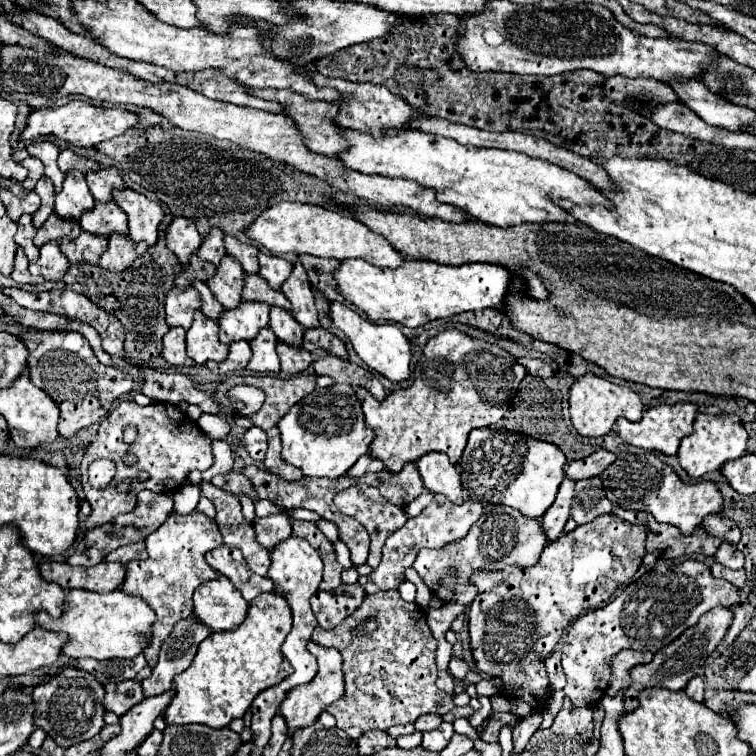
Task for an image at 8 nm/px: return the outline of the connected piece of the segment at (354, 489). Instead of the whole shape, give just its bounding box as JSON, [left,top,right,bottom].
[335,484,407,566]

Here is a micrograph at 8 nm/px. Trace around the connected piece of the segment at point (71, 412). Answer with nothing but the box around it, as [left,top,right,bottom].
[23,330,135,438]

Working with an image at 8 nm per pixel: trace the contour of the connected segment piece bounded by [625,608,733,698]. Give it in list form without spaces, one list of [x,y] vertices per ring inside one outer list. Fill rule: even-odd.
[[[711,608],[709,612],[705,612],[699,622],[691,628],[687,628],[687,632],[683,632],[683,636],[679,636],[677,640],[673,640],[667,648],[659,650],[653,658],[653,662],[645,664],[645,666],[637,666],[631,670],[631,678],[633,684],[627,688],[625,698],[635,698],[641,690],[649,688],[649,686],[661,686],[661,688],[671,688],[671,690],[683,690],[685,684],[695,676],[695,672],[701,668],[701,664],[705,662],[705,658],[717,648],[717,644],[721,642],[721,638],[725,636],[727,628],[731,626],[733,620],[733,610],[731,608]]]

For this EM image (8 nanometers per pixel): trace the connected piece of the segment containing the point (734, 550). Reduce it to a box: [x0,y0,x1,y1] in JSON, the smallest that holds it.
[715,542,745,570]

